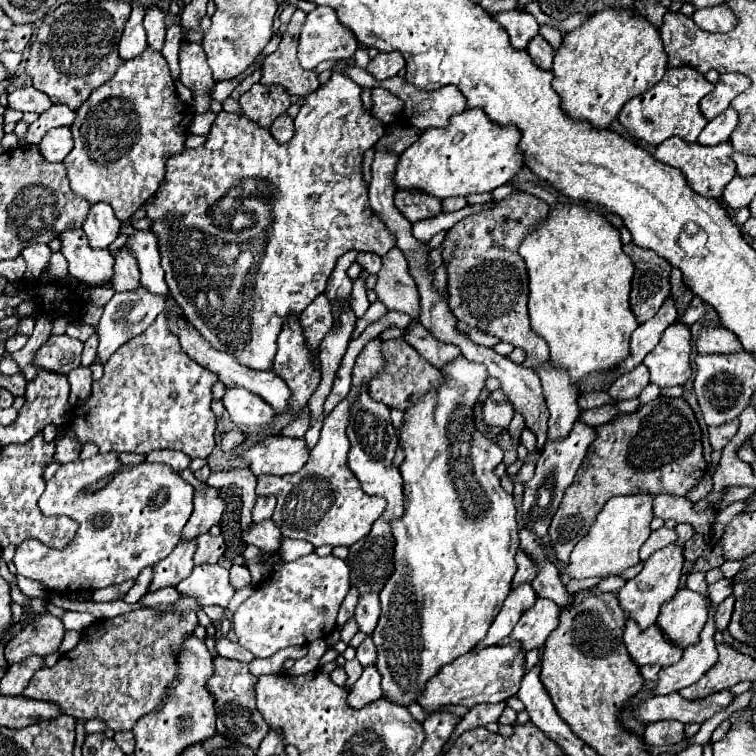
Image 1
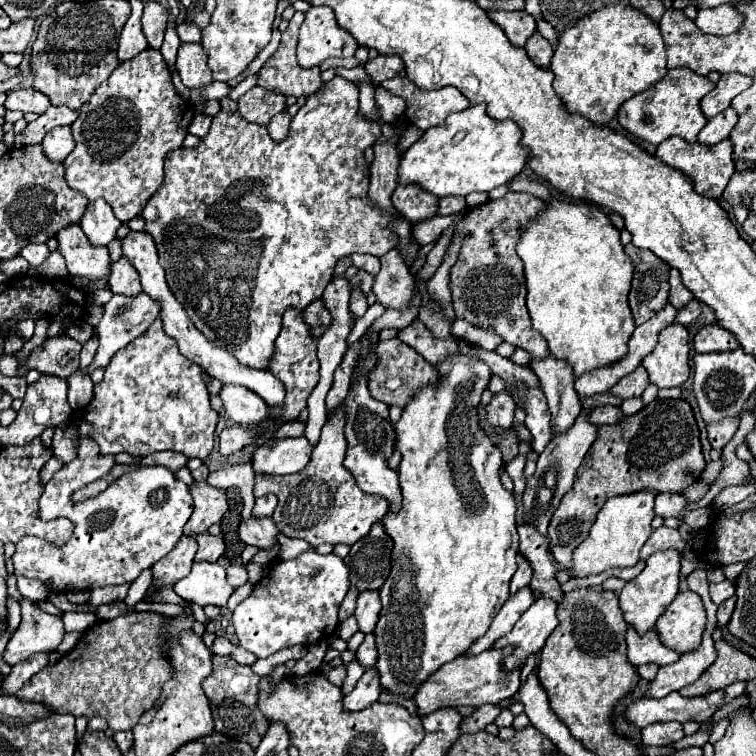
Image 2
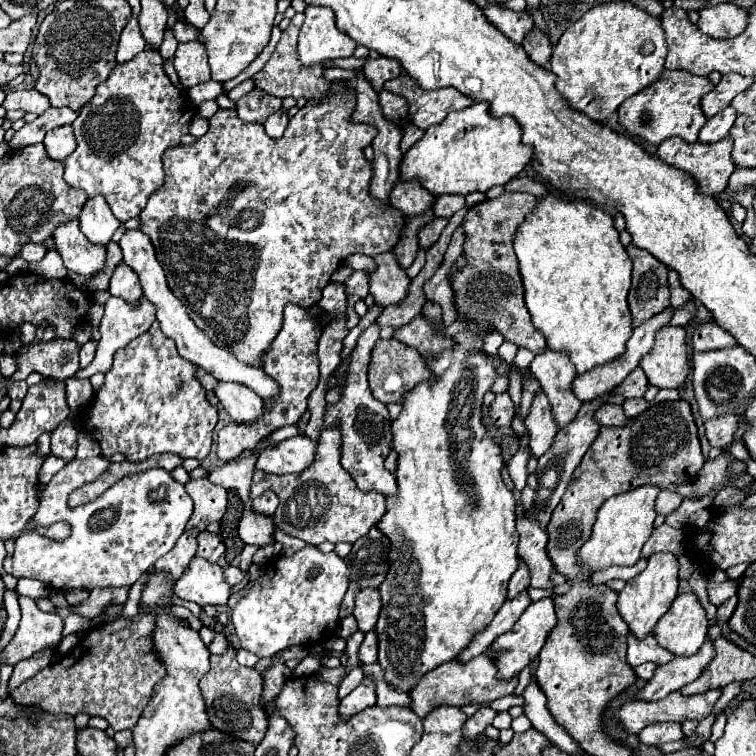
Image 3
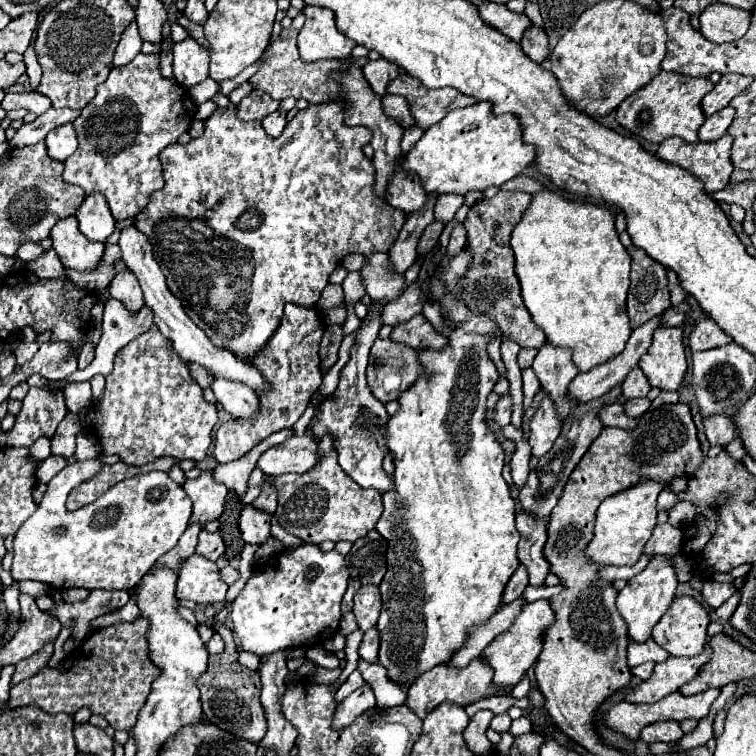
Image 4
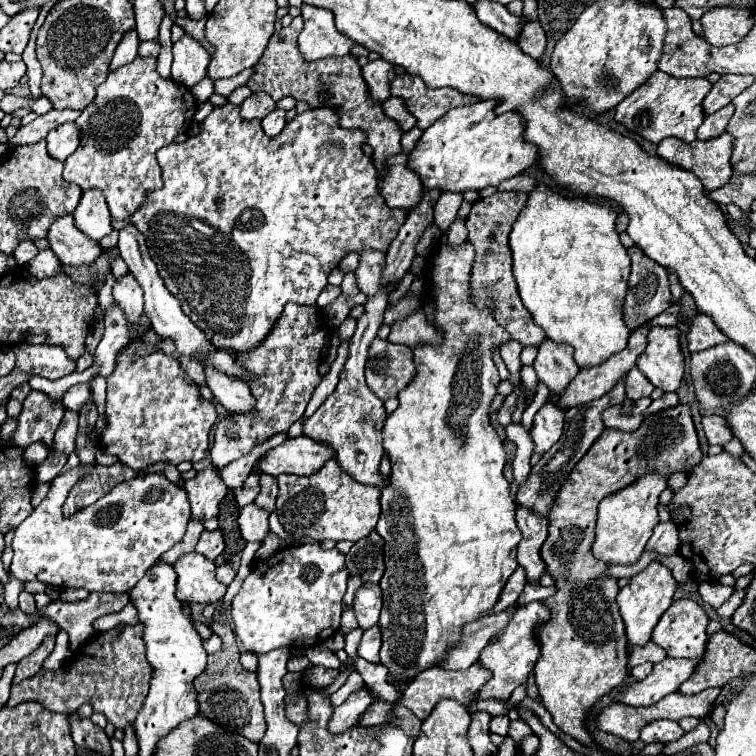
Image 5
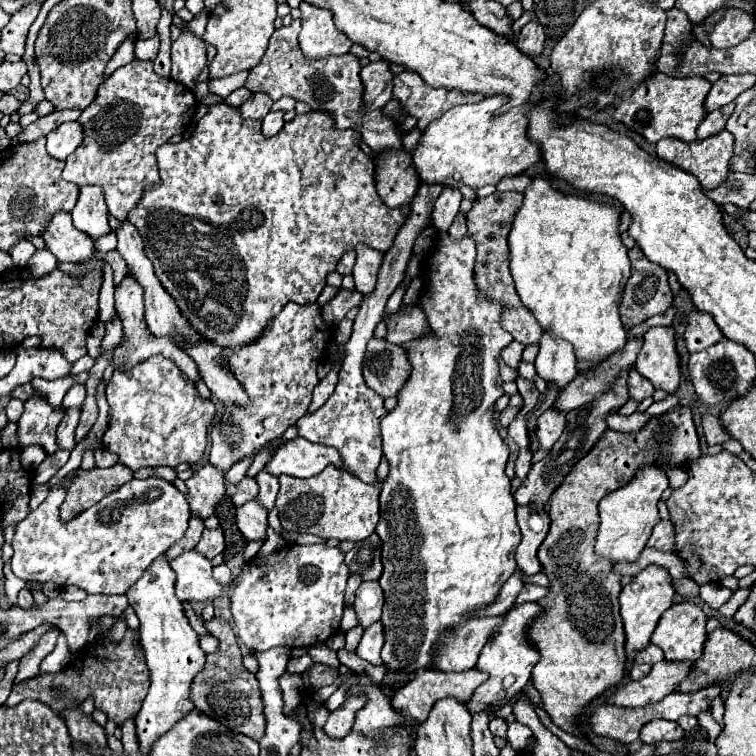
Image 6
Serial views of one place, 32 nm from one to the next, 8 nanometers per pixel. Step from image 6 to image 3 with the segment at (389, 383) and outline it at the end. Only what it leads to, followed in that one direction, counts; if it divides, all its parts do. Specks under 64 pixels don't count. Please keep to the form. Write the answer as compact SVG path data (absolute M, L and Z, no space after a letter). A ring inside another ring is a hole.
M394 338L378 340L374 344L370 366L368 366L368 382L376 400L384 404L390 404L390 402L400 404L406 392L410 392L418 382L428 378L430 378L428 366L424 364L424 360L414 348ZM390 372L396 372L402 376L402 388L396 392L386 392L382 386L386 374Z

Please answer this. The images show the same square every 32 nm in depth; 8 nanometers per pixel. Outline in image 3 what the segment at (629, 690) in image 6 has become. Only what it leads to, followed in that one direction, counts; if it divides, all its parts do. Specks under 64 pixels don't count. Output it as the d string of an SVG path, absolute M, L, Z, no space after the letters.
M708 638L698 654L686 658L672 658L672 662L656 666L652 680L646 682L646 686L634 696L634 700L656 702L668 696L670 692L680 690L682 686L696 680L712 658L714 658L714 646L712 640Z

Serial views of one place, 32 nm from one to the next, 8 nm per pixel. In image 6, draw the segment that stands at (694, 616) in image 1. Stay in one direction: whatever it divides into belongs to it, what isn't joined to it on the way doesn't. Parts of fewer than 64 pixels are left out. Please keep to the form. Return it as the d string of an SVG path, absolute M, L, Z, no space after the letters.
M682 602L662 614L650 642L662 648L664 658L670 662L694 662L702 656L706 636L706 614L702 608Z

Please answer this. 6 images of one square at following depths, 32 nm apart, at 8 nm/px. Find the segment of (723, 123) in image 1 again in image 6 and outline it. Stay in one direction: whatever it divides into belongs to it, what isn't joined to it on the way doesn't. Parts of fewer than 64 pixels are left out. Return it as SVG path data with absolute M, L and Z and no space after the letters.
M730 102L728 106L710 112L710 114L704 118L704 122L698 126L698 138L708 138L708 136L714 136L714 134L718 134L720 130L724 130L726 120L728 120L730 114L734 112L734 106L736 106L736 104Z

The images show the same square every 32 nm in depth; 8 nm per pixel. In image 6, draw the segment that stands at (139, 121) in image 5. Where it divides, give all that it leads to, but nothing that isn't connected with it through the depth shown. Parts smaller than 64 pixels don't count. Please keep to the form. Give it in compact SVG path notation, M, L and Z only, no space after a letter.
M132 60L120 66L100 84L98 96L82 112L78 122L84 126L84 142L66 158L62 178L78 186L100 186L110 214L118 220L126 220L130 208L142 198L144 188L160 184L154 156L156 148L166 144L174 134L184 134L196 108L196 96L184 88L184 84L158 76L152 62Z

